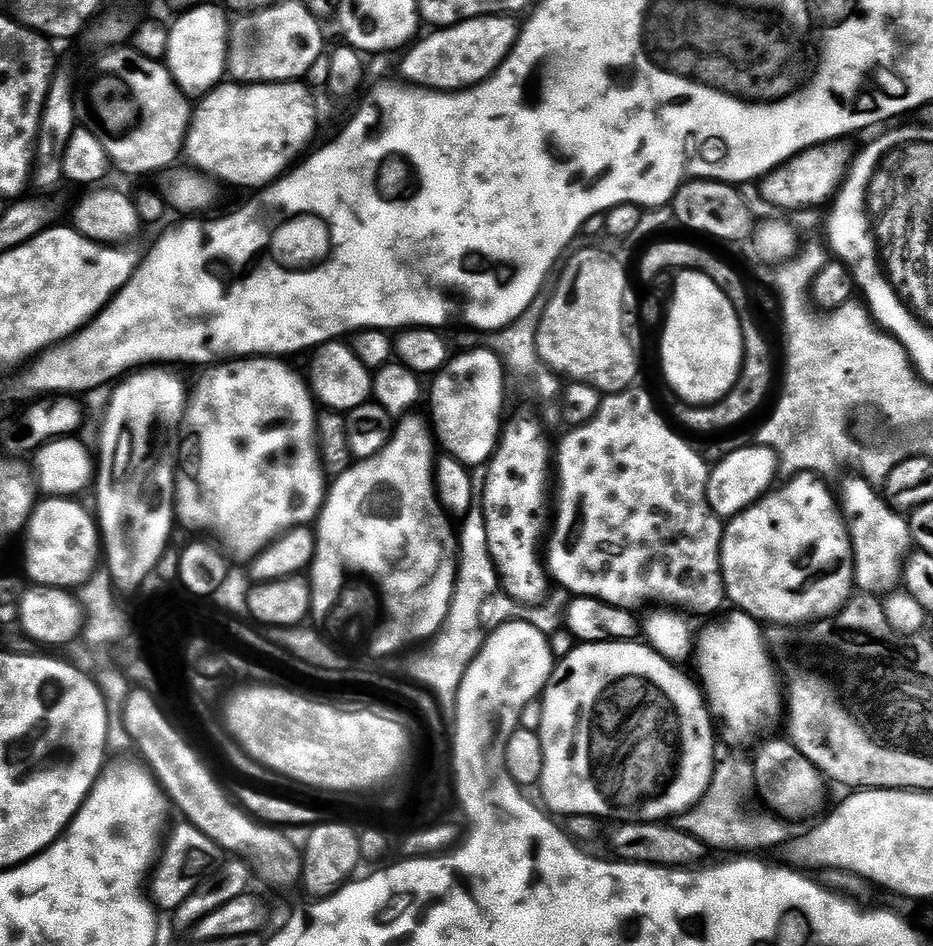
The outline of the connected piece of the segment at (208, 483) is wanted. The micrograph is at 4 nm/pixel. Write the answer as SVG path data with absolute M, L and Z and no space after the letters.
M254 356L251 358L233 358L227 362L217 363L215 366L208 366L196 380L196 385L191 385L186 396L184 405L183 427L188 427L188 449L184 456L190 463L196 464L196 473L192 480L184 478L176 481L176 520L184 523L188 528L197 528L200 532L213 532L222 545L223 551L229 557L237 556L245 562L251 561L267 548L277 536L283 536L292 528L308 526L320 515L320 509L324 507L326 495L326 473L320 462L320 449L316 442L316 422L318 419L318 404L312 394L309 381L304 380L294 369L280 358L269 358L267 356Z

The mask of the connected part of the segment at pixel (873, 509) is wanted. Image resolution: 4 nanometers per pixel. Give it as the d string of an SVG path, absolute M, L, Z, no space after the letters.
M860 474L853 475L838 488L838 503L840 511L844 513L844 522L848 525L848 536L852 540L852 553L854 554L855 587L864 594L887 594L901 583L904 575L904 565L913 547L912 531L908 528L908 521L895 508L888 505L887 500L879 491L876 492L864 481Z

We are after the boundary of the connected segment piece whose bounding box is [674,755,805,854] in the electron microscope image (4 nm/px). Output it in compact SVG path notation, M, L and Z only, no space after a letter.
M724 755L719 757L707 794L695 807L675 817L674 827L682 833L698 838L711 851L732 852L728 854L740 854L743 853L740 852L742 850L766 850L776 846L778 848L793 837L801 837L805 831L803 827L796 826L793 827L796 829L790 830L788 828L791 827L775 813L768 810L760 812L752 808L750 786L755 783L756 769L751 759Z

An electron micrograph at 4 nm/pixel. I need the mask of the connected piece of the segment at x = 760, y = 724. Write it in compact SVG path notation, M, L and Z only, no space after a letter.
M732 610L725 620L715 620L708 622L713 622L713 624L706 625L701 632L699 629L694 640L694 661L696 660L696 668L700 671L698 680L713 717L718 721L719 727L720 724L724 727L725 738L732 744L754 743L755 745L771 737L775 733L772 731L779 724L781 727L782 717L786 712L786 700L782 695L782 680L768 647L765 629L753 616L748 616L739 610Z

